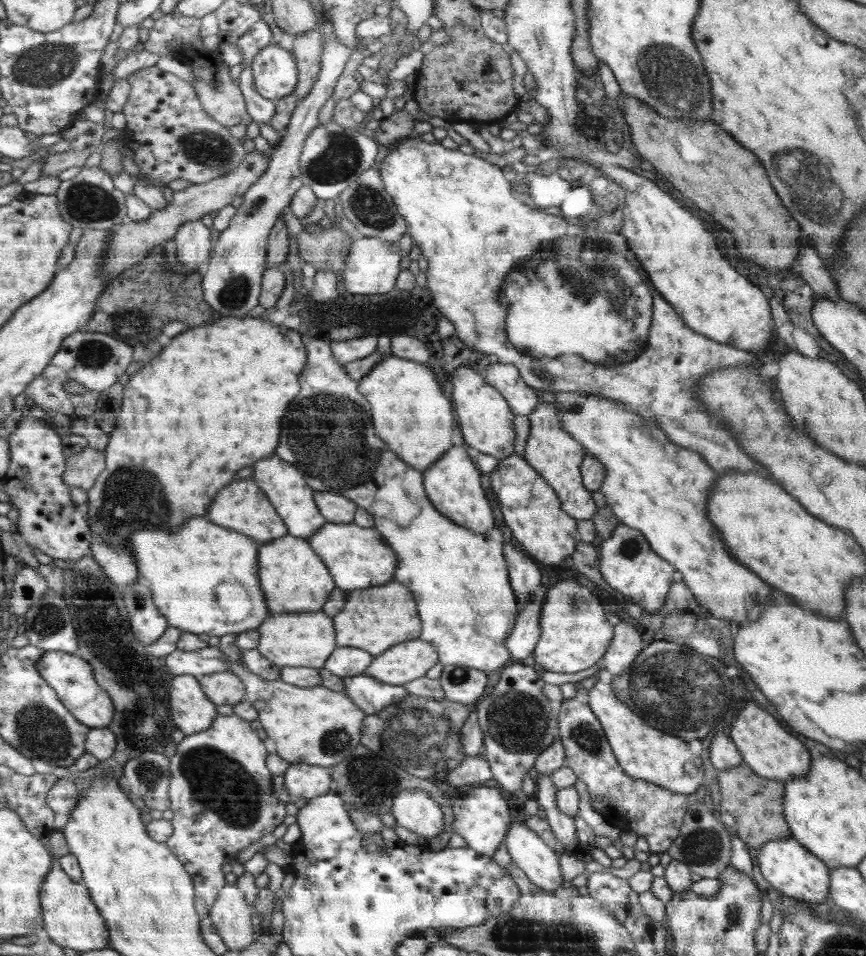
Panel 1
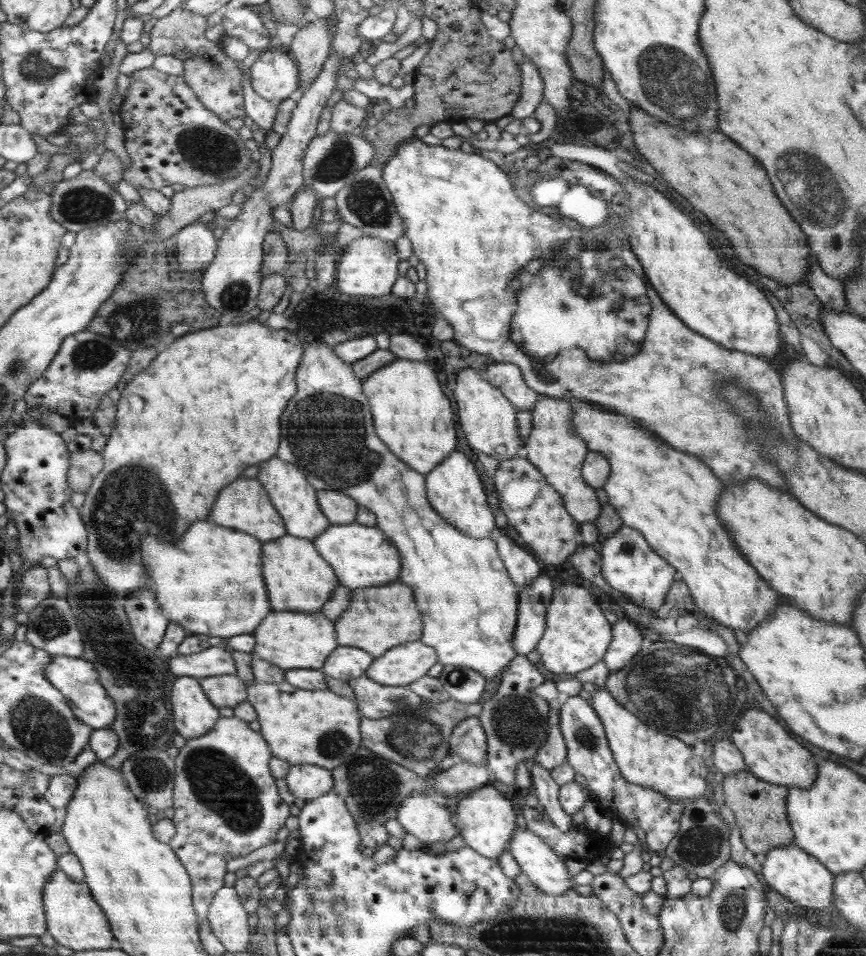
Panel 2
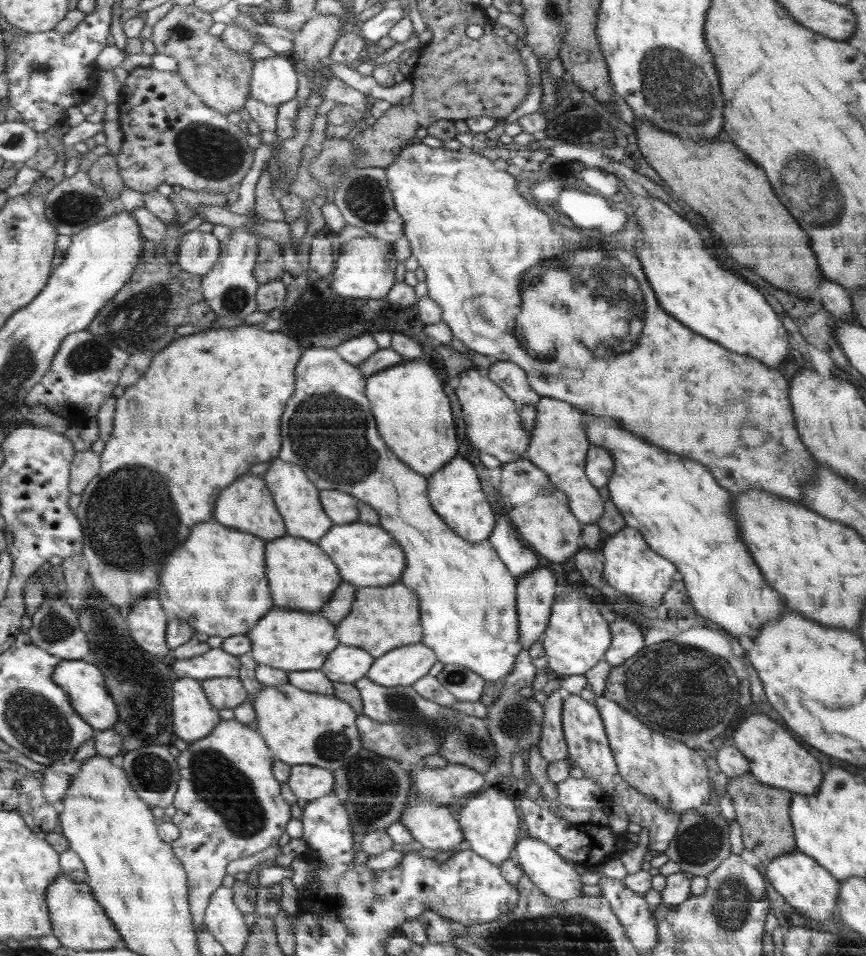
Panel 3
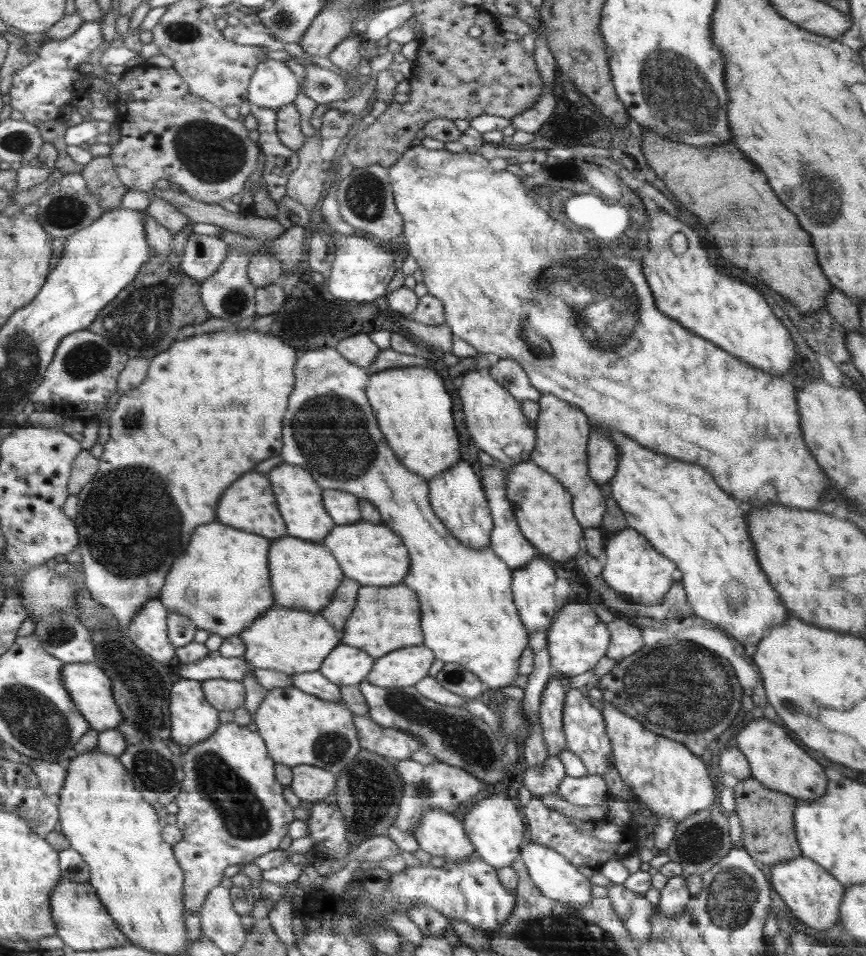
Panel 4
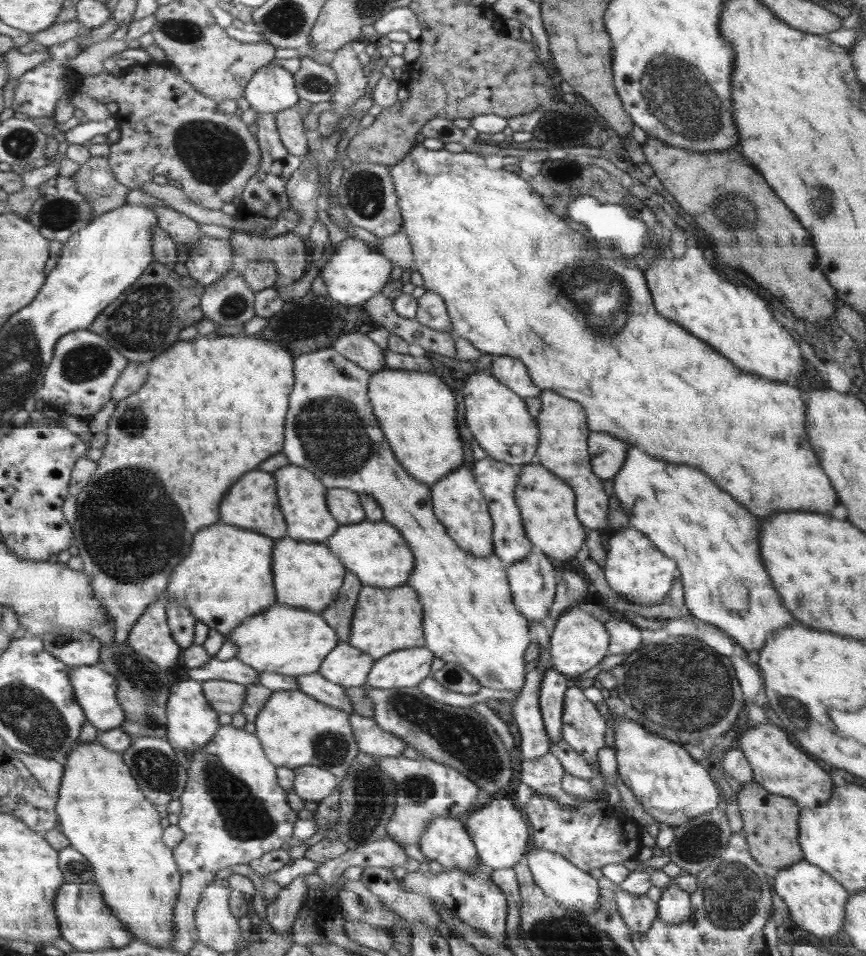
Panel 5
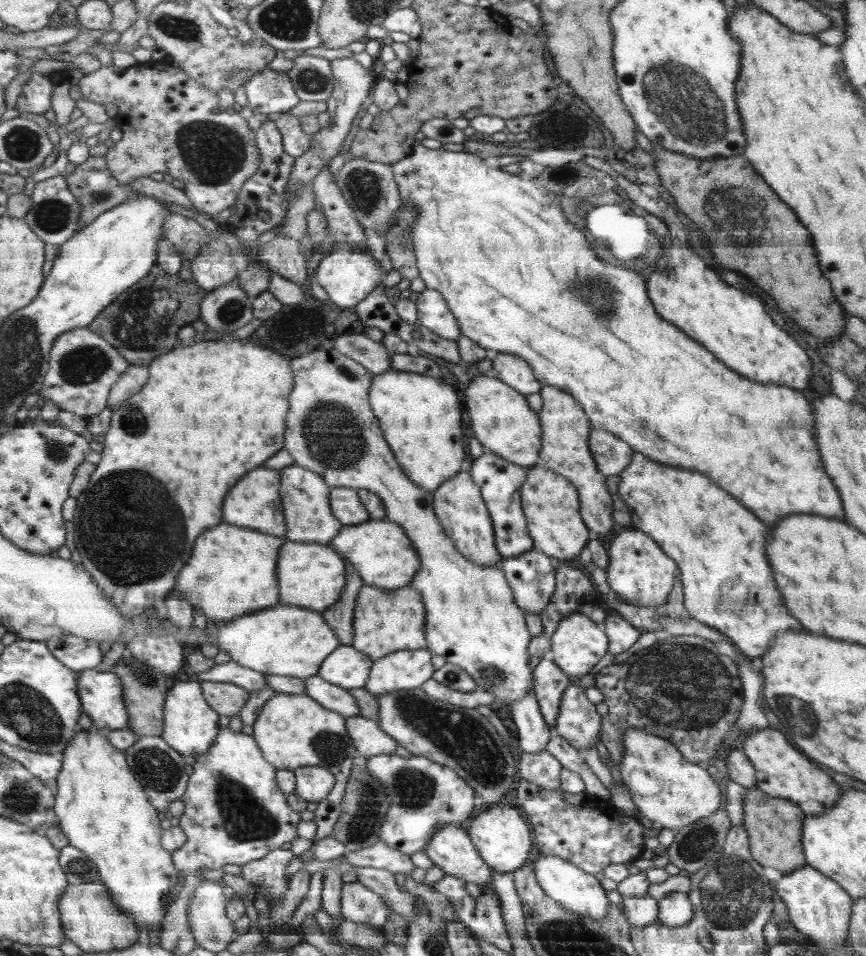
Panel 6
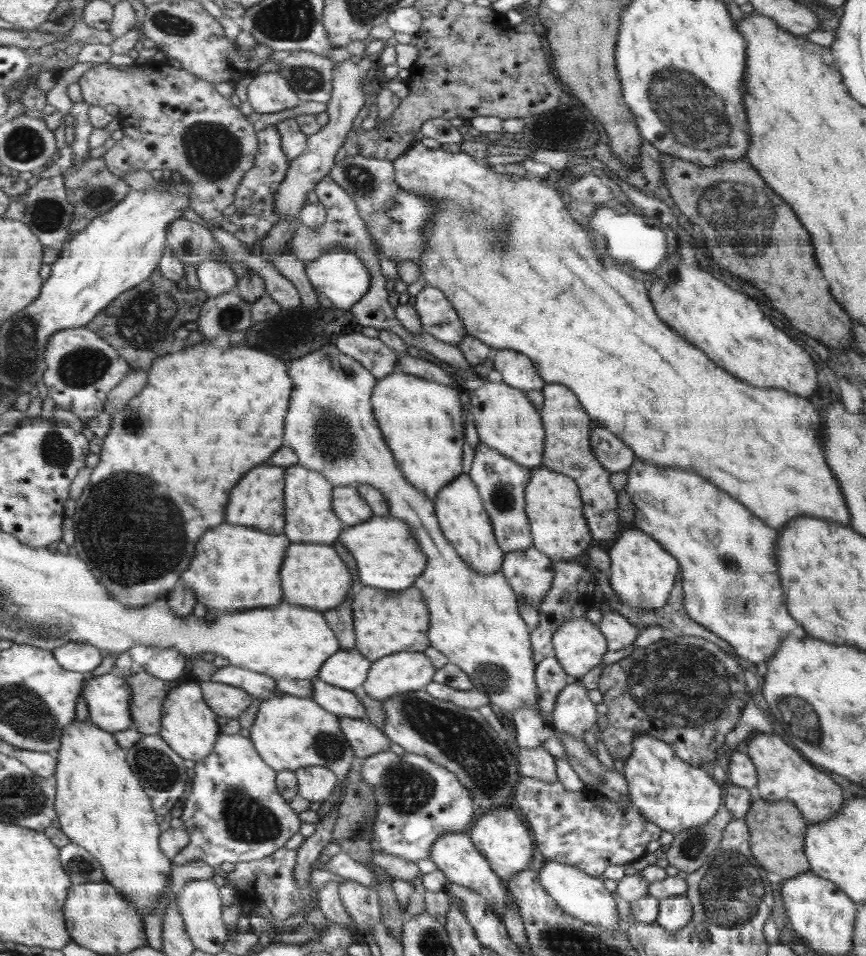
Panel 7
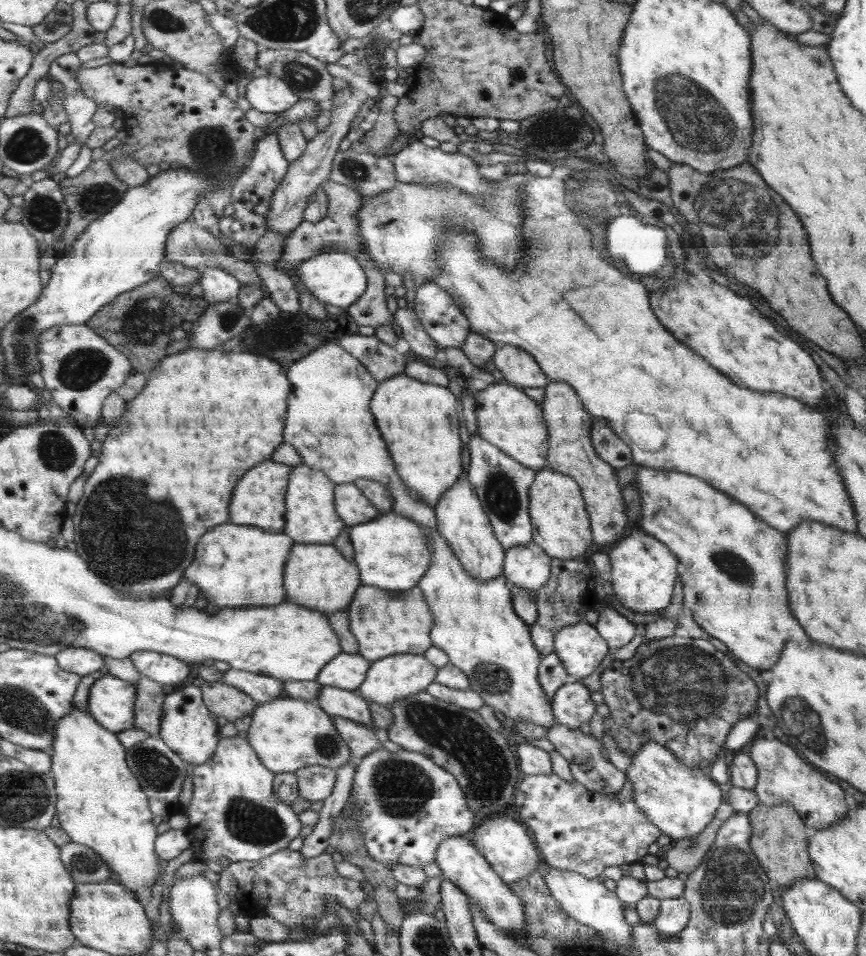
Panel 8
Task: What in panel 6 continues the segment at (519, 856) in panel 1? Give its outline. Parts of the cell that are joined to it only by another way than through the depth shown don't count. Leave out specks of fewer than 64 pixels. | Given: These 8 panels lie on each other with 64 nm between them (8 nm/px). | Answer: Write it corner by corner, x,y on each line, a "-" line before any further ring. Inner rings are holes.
540,853
538,858
532,861
532,868
535,869
535,876
538,884
542,886
543,892
556,900
558,904
563,905
568,911
578,913
582,916
590,916
592,919
604,919
608,914
608,900
604,896
604,890
600,882
594,878
592,873
586,874
580,870
579,865
572,864
569,860
556,855

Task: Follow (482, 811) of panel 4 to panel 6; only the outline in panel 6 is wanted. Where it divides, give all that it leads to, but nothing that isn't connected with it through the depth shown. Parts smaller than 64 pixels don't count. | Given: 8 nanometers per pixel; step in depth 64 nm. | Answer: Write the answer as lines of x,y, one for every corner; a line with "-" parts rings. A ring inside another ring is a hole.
422,687
388,691
388,694
375,695
375,698
379,706
378,723
384,732
395,737
413,755
427,757
454,769
467,784
472,784
484,804
494,804
490,810
478,814
468,828
480,856
491,870
514,872
524,866
532,846
530,828
516,807
496,804
512,786
516,762
510,756
510,747
506,750
504,742
496,734
495,725
475,708
433,699

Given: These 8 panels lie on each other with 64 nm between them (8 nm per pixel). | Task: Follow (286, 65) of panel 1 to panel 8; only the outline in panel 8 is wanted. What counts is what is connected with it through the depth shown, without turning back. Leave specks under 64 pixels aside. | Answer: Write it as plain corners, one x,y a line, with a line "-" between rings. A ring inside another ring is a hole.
273,74
249,82
246,96
254,110
266,112
266,114
287,111
298,103
299,97
286,81
282,81

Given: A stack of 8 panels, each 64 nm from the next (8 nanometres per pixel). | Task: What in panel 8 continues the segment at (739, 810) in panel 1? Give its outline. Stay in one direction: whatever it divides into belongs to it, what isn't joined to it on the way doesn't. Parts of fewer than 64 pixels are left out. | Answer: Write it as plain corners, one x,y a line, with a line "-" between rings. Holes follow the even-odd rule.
758,802
748,816
754,832
750,842
752,852
759,857
760,864
767,869
768,876
786,888
800,880
813,880
816,877
810,858
810,840
814,832
807,828
806,822
792,804
767,806

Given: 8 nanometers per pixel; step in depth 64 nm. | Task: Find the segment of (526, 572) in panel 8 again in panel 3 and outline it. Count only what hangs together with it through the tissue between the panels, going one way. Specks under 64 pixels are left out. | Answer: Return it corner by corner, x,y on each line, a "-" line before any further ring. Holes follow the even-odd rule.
540,565
527,576
518,578
519,628
523,650
528,651
548,626
558,586
556,576

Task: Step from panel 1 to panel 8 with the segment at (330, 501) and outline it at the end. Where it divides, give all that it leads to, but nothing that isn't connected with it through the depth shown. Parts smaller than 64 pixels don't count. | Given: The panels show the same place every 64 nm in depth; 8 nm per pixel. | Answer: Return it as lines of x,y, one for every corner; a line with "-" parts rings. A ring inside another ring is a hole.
355,483
335,485
335,508
350,527
368,522
381,514

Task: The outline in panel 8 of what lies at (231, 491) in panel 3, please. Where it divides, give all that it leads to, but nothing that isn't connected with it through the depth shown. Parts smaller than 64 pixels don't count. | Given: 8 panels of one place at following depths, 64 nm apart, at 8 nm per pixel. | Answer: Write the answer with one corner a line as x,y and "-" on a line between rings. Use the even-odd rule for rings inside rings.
276,461
264,462
252,468
252,472
248,472
248,476
240,482
240,488
236,488
236,500
232,502
232,522
248,524
248,526
264,528
272,532
282,532
286,524
284,500
287,498
293,470
295,468
290,464
280,464

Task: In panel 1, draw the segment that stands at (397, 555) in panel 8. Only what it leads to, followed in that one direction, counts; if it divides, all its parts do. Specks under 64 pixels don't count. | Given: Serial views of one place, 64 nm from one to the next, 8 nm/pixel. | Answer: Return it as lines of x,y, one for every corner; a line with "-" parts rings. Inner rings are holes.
327,523
320,527
315,534
306,538
312,540
311,548
316,548
315,552
319,556
324,556
324,564
328,564
336,586
340,590
363,590
368,587
382,586
394,580
396,570
399,568
398,556
395,550
390,550
390,546
384,546
385,538
380,536
380,532
374,528
362,528
357,524
348,523

